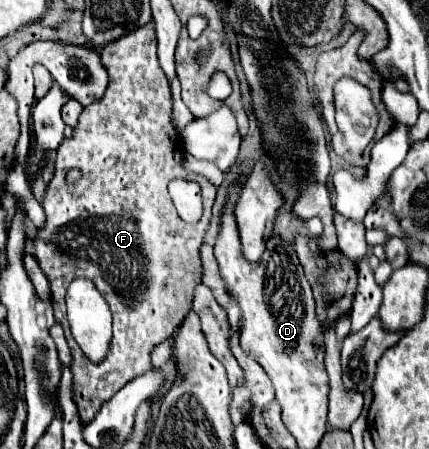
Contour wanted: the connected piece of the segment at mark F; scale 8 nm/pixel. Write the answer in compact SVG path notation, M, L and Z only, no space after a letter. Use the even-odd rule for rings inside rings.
M147 23L115 43L109 43L99 51L101 63L109 73L109 85L103 97L97 103L91 103L83 109L79 125L73 131L71 139L65 139L57 149L55 175L45 191L43 209L47 215L45 229L39 231L39 241L35 241L37 261L51 283L51 303L55 311L55 321L65 329L65 339L73 353L73 391L75 403L79 407L81 421L91 421L99 407L123 385L135 377L153 369L149 353L155 345L173 337L185 315L191 311L193 291L201 283L203 265L199 249L203 245L205 231L212 218L212 208L216 199L216 187L201 175L195 179L202 189L203 212L197 223L185 223L177 217L175 207L163 207L163 199L171 199L167 185L173 177L183 177L183 145L181 137L173 125L171 117L171 89L169 81L157 61L157 39L155 23ZM71 169L81 171L77 183L67 181ZM73 277L87 277L99 285L99 293L107 299L107 305L113 313L113 347L111 357L105 363L91 363L75 339L71 337L67 313L65 313L65 291ZM123 293L137 295L137 299L127 305L121 297Z

